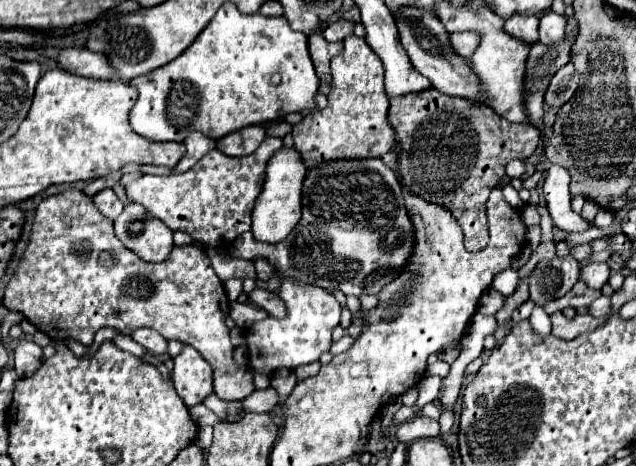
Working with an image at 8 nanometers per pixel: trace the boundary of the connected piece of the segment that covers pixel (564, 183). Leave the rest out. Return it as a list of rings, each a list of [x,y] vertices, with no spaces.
[[[550,165],[544,177],[544,199],[554,227],[568,233],[586,231],[588,223],[570,209],[570,173],[560,165]]]

